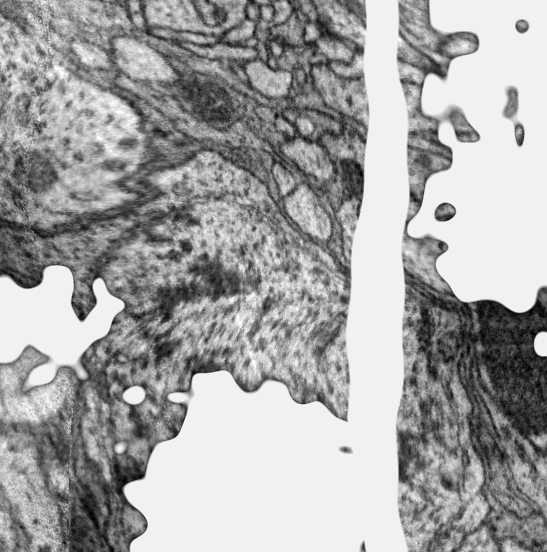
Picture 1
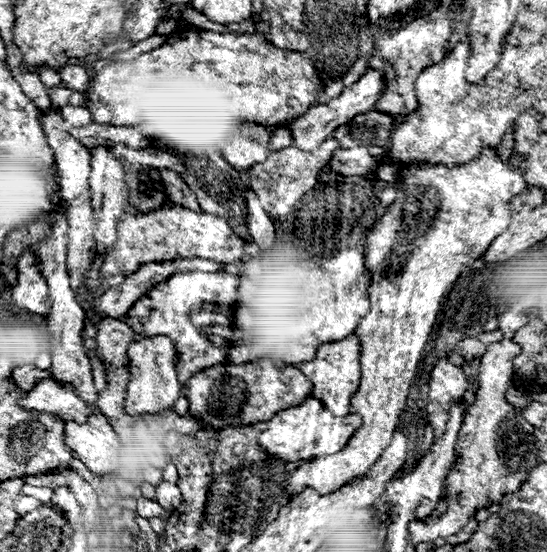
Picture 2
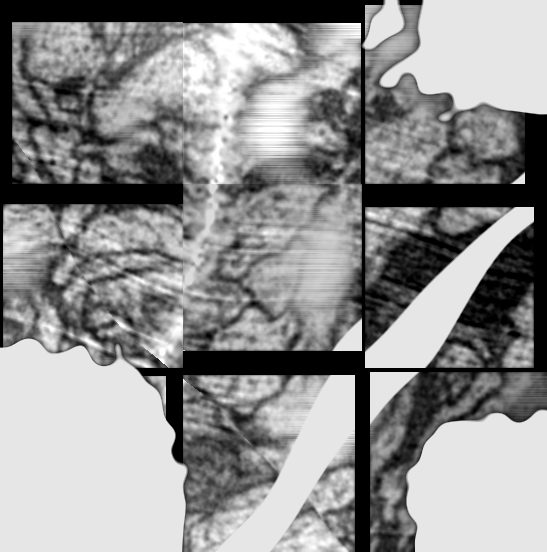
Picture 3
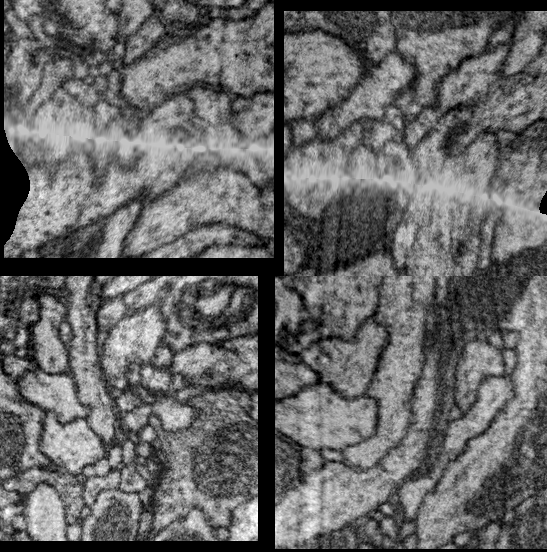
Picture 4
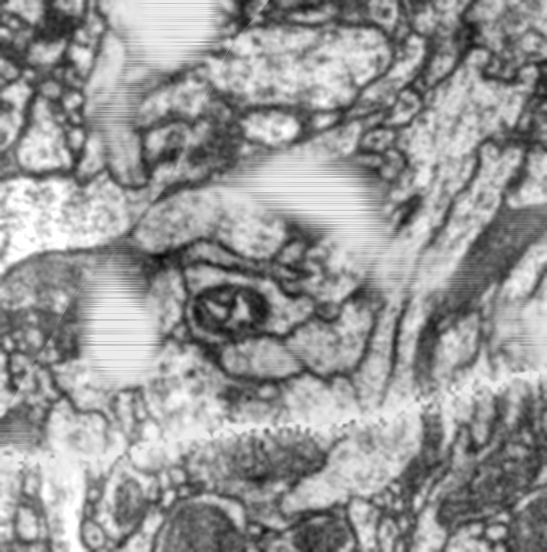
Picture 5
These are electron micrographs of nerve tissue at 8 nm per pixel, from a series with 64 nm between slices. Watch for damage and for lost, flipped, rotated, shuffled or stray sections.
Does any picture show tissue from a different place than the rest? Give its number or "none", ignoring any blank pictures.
1

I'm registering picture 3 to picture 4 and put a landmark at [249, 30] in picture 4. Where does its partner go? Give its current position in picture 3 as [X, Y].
[192, 51]

